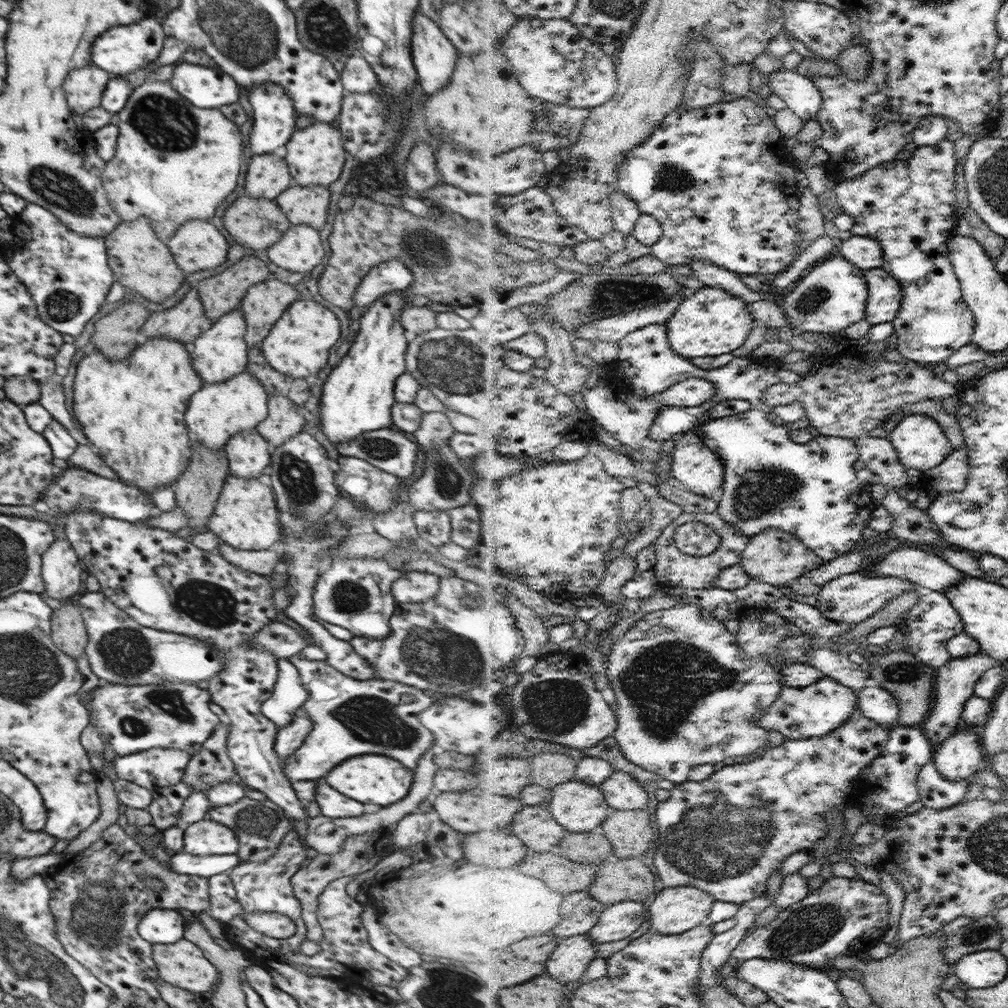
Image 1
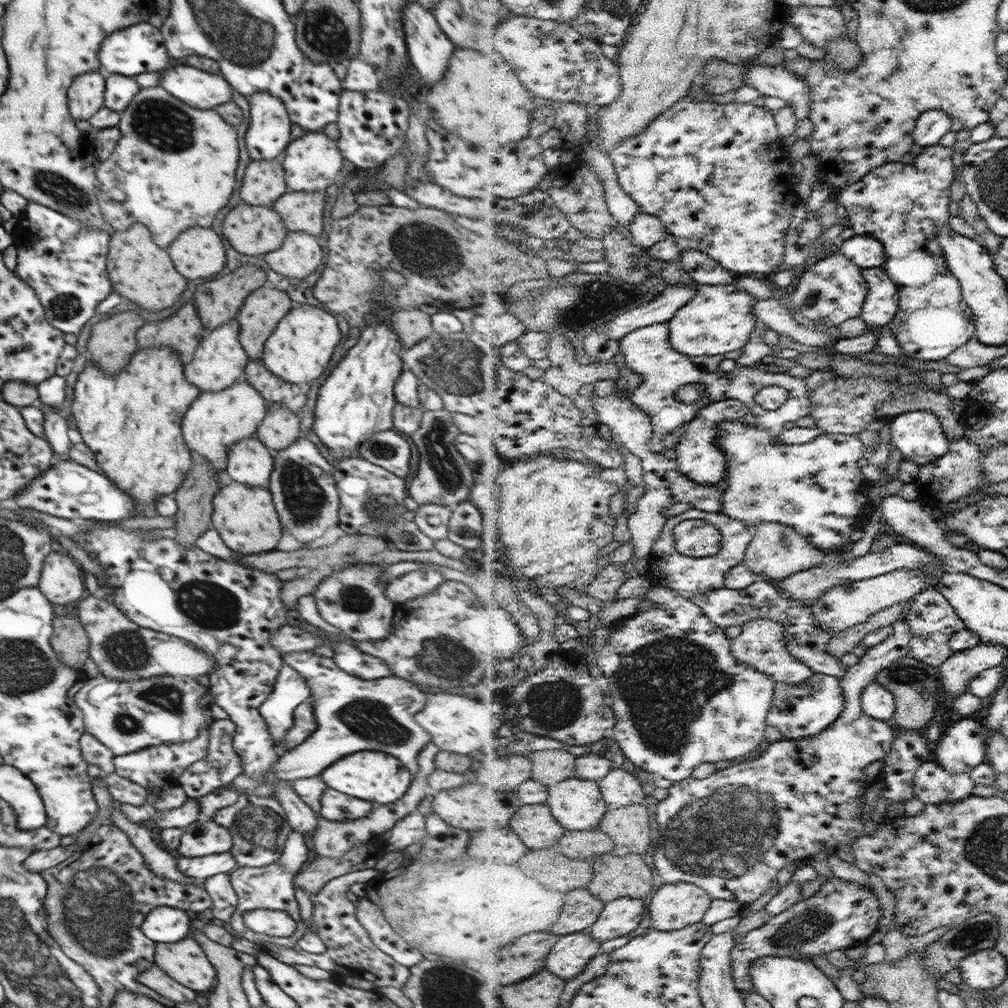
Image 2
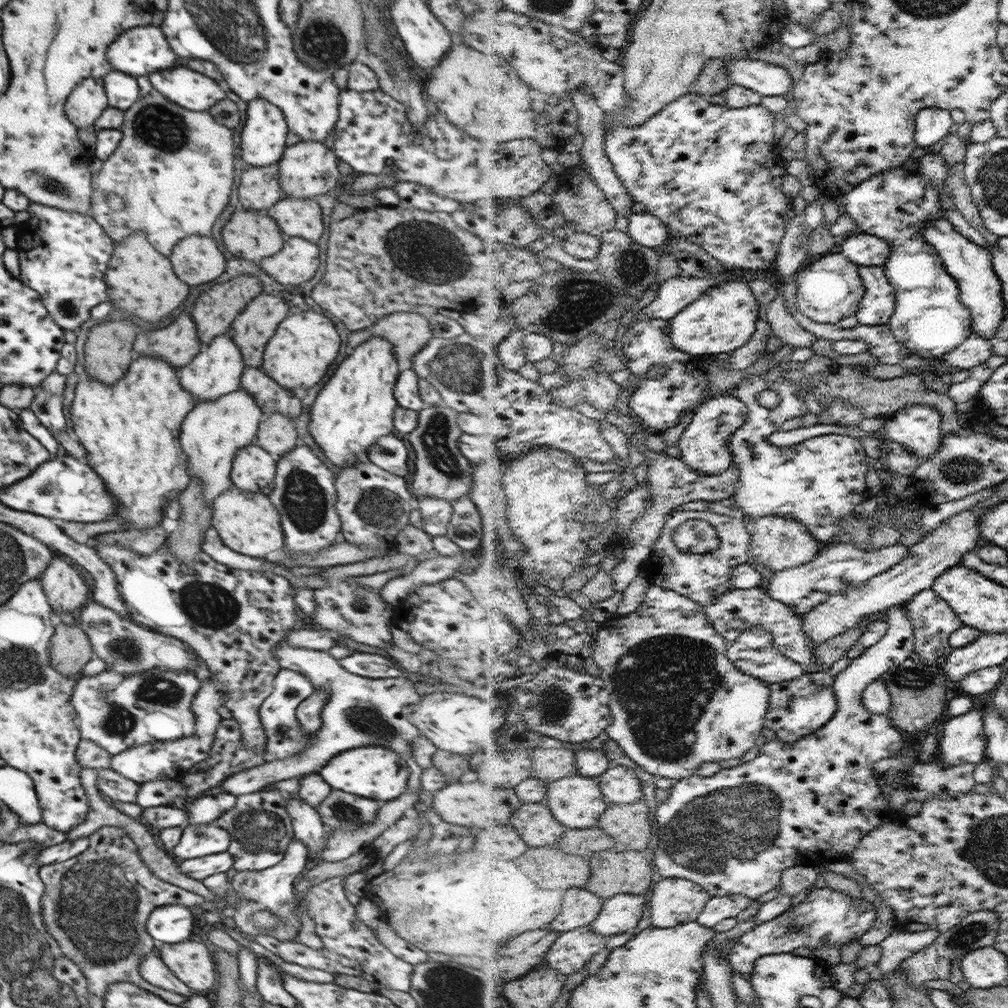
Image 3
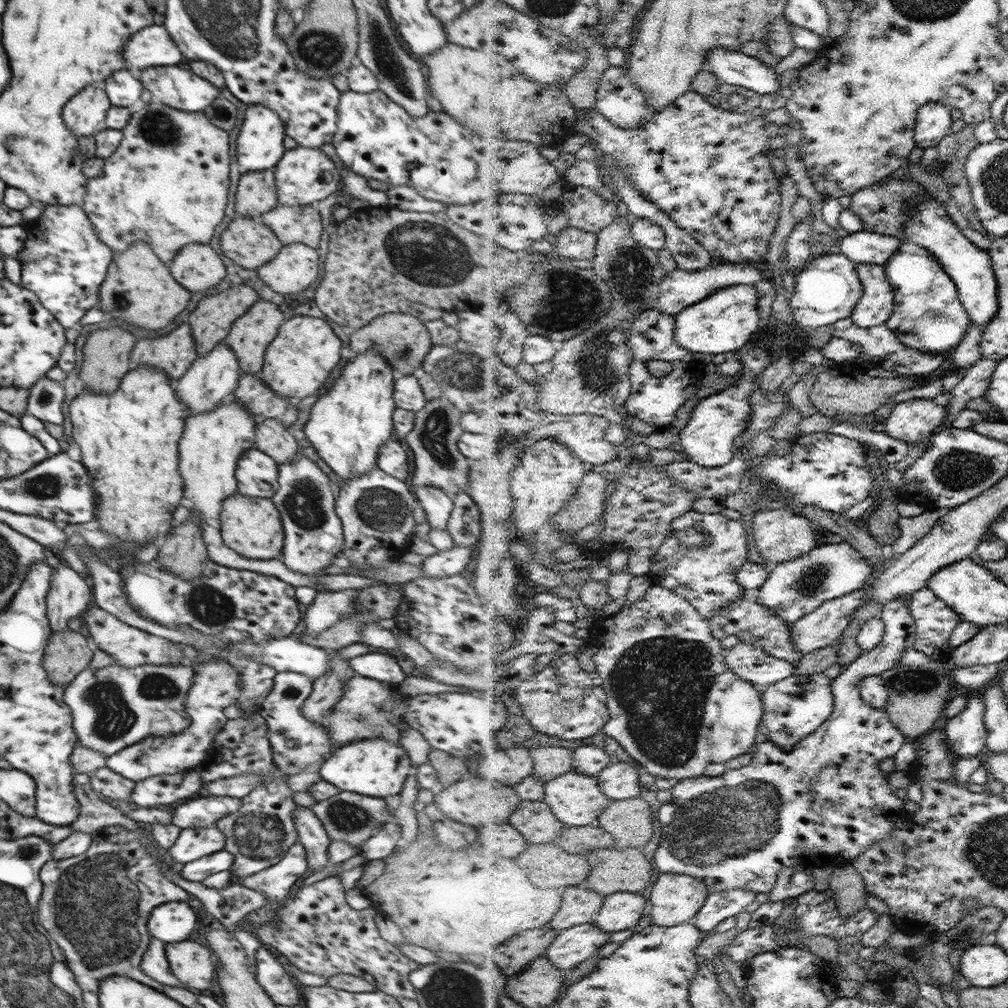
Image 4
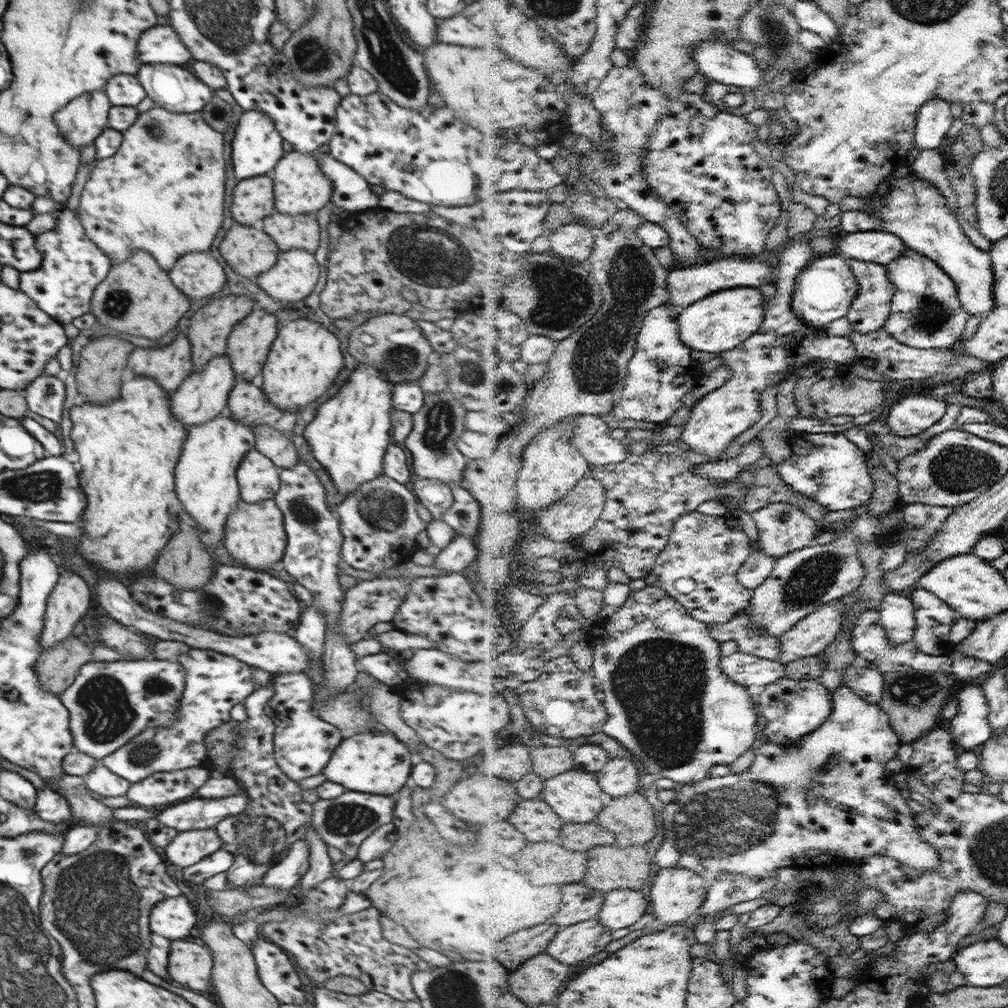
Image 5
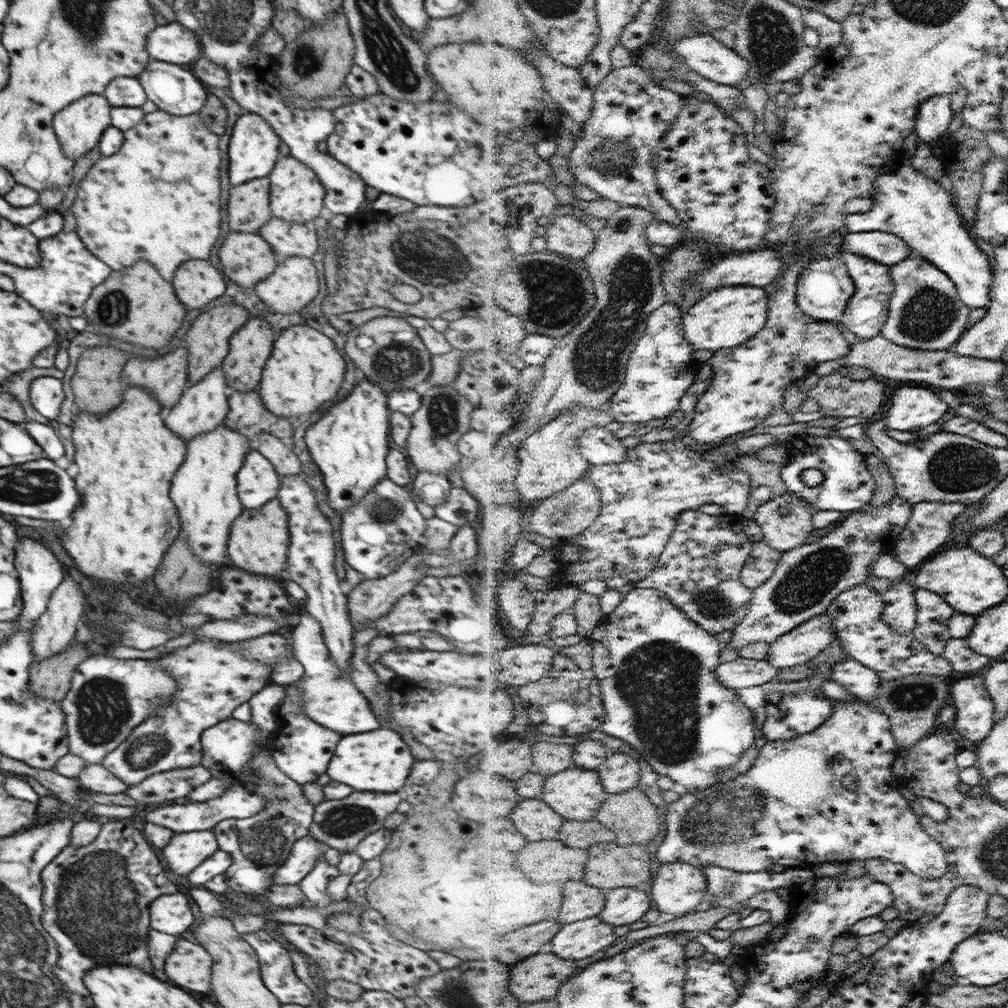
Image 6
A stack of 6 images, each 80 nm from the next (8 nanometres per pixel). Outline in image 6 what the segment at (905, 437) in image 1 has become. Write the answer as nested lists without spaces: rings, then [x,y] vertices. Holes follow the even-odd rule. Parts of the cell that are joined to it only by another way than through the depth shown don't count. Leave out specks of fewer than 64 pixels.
[[[922,383],[895,390],[892,406],[885,415],[889,429],[903,432],[921,432],[927,425],[933,425],[947,410],[947,404],[937,394],[927,390]]]

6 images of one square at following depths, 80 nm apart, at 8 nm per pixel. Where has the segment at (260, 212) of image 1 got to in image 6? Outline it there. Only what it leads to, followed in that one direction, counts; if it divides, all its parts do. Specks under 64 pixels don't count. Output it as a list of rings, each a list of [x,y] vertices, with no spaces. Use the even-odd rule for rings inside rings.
[[[229,231],[218,248],[223,275],[240,287],[253,289],[254,284],[273,272],[277,258],[257,232]]]

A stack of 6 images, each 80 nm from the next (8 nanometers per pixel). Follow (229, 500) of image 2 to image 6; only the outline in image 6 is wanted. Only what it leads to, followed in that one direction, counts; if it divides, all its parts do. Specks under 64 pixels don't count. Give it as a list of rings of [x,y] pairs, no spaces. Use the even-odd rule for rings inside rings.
[[[276,498],[268,500],[260,509],[243,509],[233,520],[226,544],[229,564],[241,570],[265,576],[273,576],[286,566],[286,554],[290,536],[287,530],[287,513]]]

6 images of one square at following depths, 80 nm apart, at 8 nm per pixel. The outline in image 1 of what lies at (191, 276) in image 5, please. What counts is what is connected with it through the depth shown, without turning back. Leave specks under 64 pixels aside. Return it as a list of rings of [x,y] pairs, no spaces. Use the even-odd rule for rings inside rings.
[[[201,219],[180,224],[165,243],[184,274],[219,266],[225,260],[228,248],[213,223]]]

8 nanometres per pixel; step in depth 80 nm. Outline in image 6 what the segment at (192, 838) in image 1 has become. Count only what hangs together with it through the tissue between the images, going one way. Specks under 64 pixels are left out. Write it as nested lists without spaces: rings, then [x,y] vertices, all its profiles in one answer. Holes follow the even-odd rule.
[[[211,830],[174,833],[161,850],[161,858],[173,874],[187,878],[193,868],[199,867],[217,849]]]

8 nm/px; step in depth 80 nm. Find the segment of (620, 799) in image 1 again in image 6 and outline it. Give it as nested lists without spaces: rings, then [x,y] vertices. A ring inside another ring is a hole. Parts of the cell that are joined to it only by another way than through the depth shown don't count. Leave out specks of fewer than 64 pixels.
[[[615,752],[609,753],[607,760],[596,770],[606,791],[619,794],[638,788],[642,765],[637,758],[629,756],[626,752]]]

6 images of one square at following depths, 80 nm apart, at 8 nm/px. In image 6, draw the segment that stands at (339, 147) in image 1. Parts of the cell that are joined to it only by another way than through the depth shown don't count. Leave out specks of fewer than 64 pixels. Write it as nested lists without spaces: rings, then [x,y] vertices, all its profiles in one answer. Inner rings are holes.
[[[287,155],[277,158],[266,179],[269,181],[269,208],[275,218],[293,223],[311,224],[311,221],[324,211],[322,203],[325,189],[317,176],[308,166],[300,163],[296,158]]]

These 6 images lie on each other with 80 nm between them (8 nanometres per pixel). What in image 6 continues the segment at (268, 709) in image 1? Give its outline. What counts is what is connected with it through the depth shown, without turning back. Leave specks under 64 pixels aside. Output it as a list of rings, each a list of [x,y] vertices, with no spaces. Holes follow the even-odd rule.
[[[297,681],[282,686],[284,695],[281,697],[279,704],[272,708],[276,725],[269,737],[271,751],[268,759],[273,760],[275,766],[287,778],[298,785],[302,785],[307,784],[307,782],[315,782],[317,776],[326,771],[327,763],[341,736],[326,729],[321,724],[317,724],[300,709],[298,703],[300,690],[296,683]]]

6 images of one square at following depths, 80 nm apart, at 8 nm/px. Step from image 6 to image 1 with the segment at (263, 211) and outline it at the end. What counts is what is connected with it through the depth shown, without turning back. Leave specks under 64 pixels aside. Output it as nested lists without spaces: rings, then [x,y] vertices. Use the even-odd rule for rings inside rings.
[[[284,150],[251,155],[241,192],[255,198],[274,199],[291,184]]]

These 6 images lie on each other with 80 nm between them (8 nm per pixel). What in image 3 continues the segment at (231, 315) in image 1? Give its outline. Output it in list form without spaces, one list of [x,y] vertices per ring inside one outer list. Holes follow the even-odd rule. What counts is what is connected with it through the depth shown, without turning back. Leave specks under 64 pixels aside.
[[[230,328],[223,334],[214,336],[209,344],[202,345],[201,349],[189,363],[184,364],[177,371],[179,386],[183,392],[193,395],[194,402],[211,402],[223,394],[235,392],[239,388],[240,378],[244,369],[240,350],[230,337]]]

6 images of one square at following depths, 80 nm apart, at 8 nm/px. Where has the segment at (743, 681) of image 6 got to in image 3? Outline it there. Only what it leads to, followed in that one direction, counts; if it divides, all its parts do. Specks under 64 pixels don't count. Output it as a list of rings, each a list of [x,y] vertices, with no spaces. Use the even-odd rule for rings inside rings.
[[[751,627],[728,646],[727,656],[741,672],[751,673],[769,684],[801,678],[805,668],[775,646],[765,627]]]

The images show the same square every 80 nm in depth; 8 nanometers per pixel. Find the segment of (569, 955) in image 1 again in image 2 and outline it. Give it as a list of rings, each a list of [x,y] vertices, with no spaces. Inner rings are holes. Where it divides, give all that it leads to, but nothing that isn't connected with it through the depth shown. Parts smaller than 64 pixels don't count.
[[[590,930],[561,937],[547,957],[546,967],[567,981],[579,976],[589,961],[601,953],[601,942]]]

